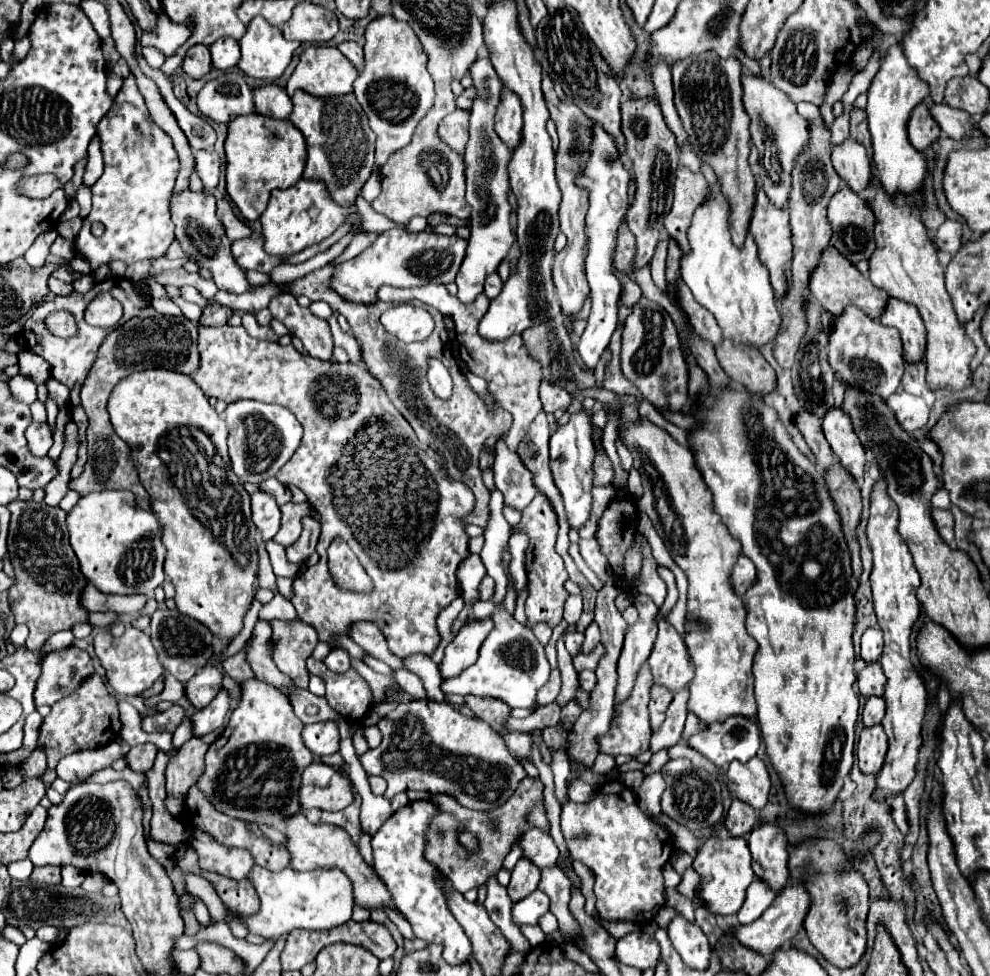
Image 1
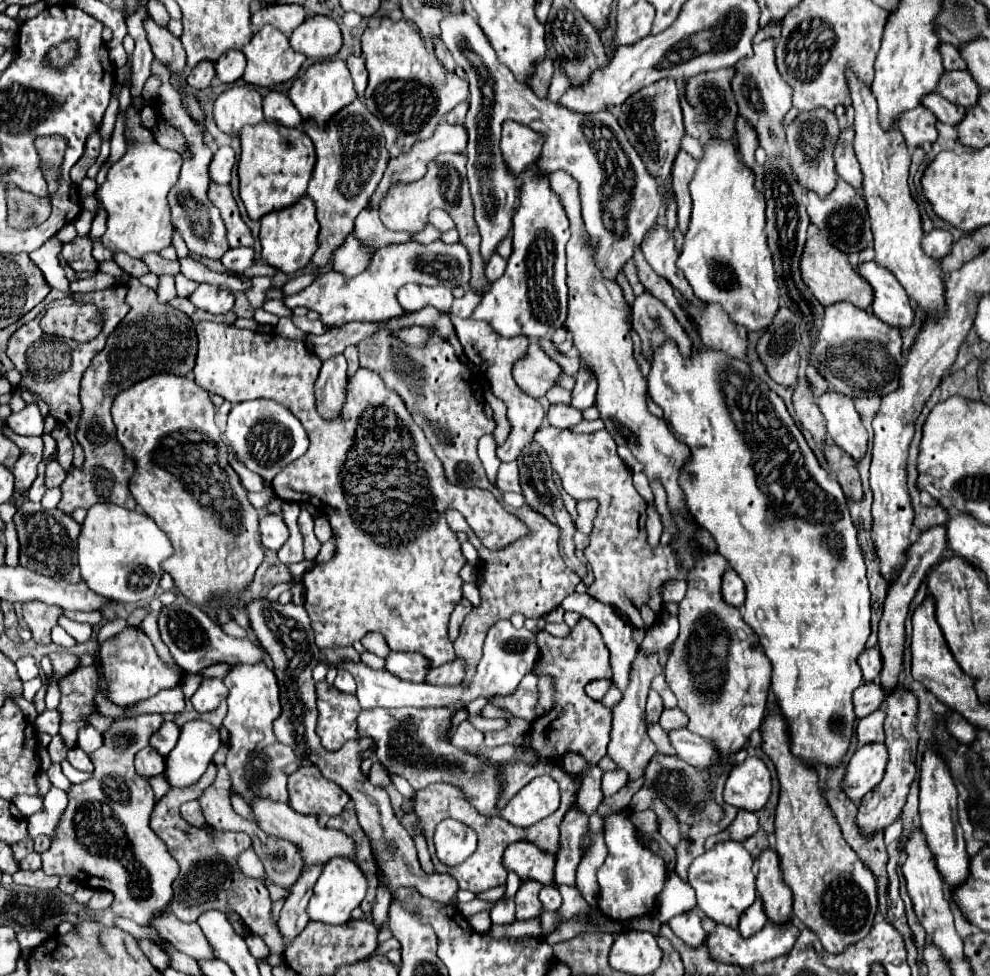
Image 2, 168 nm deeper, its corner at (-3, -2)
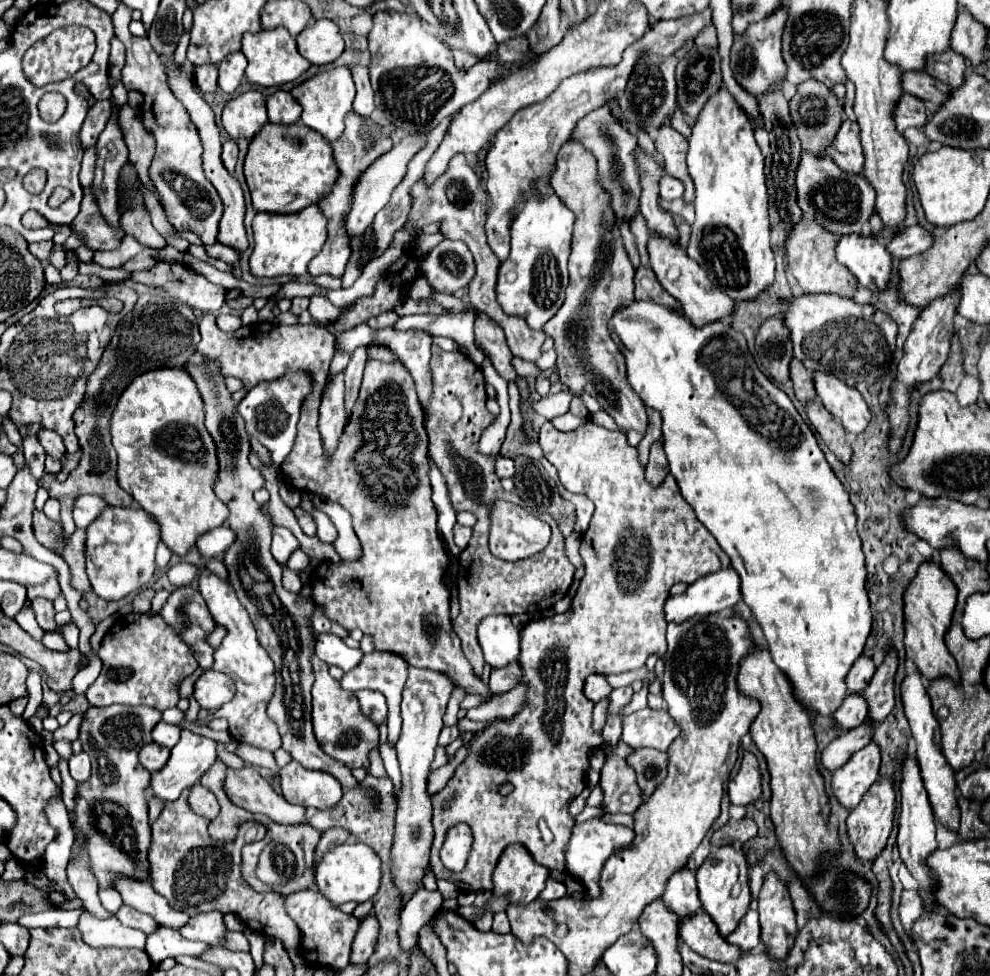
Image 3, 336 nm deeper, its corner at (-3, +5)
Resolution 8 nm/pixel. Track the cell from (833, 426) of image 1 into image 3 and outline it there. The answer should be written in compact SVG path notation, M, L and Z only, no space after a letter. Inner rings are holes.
M815 372L813 382L823 406L847 432L861 434L869 426L871 412L857 388L849 388L829 372Z

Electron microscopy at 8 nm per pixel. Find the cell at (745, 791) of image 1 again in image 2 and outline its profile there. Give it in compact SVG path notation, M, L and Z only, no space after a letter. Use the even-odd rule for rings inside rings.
M747 757L741 763L735 763L729 771L725 783L725 803L747 809L759 811L771 795L771 773L763 759Z

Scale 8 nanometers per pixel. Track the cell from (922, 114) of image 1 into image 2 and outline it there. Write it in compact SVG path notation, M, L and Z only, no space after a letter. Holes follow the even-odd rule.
M917 105L913 111L907 111L905 115L901 115L897 127L903 133L911 153L919 145L933 143L937 139L937 117L923 105Z

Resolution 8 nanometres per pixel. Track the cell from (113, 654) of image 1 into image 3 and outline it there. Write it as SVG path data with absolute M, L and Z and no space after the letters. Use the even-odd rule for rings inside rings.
M131 612L119 616L103 638L97 654L103 662L99 678L89 686L87 700L91 706L149 706L167 710L179 702L179 684L197 670L191 646L159 616Z

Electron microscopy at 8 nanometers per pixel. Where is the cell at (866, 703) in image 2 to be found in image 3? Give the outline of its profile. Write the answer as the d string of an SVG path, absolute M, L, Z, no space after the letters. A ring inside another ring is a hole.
M847 696L843 704L833 714L835 726L841 730L857 728L857 724L863 724L867 720L867 708L863 696Z

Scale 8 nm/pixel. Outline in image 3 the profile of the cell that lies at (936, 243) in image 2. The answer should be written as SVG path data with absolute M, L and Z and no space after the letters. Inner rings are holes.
M909 226L909 228L901 230L899 234L895 234L885 248L889 250L891 256L909 258L909 256L925 252L925 248L929 248L929 244L933 244L933 236L925 228Z

